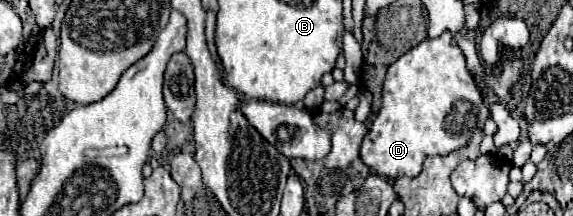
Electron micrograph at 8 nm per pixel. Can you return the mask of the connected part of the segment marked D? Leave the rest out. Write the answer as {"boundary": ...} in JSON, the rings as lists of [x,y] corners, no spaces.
{"boundary":[[[446,31],[436,39],[424,39],[388,67],[382,107],[362,141],[360,159],[370,171],[386,179],[416,177],[428,155],[448,155],[460,149],[476,133],[476,123],[482,131],[486,117],[490,111],[466,69],[466,59]]]}

